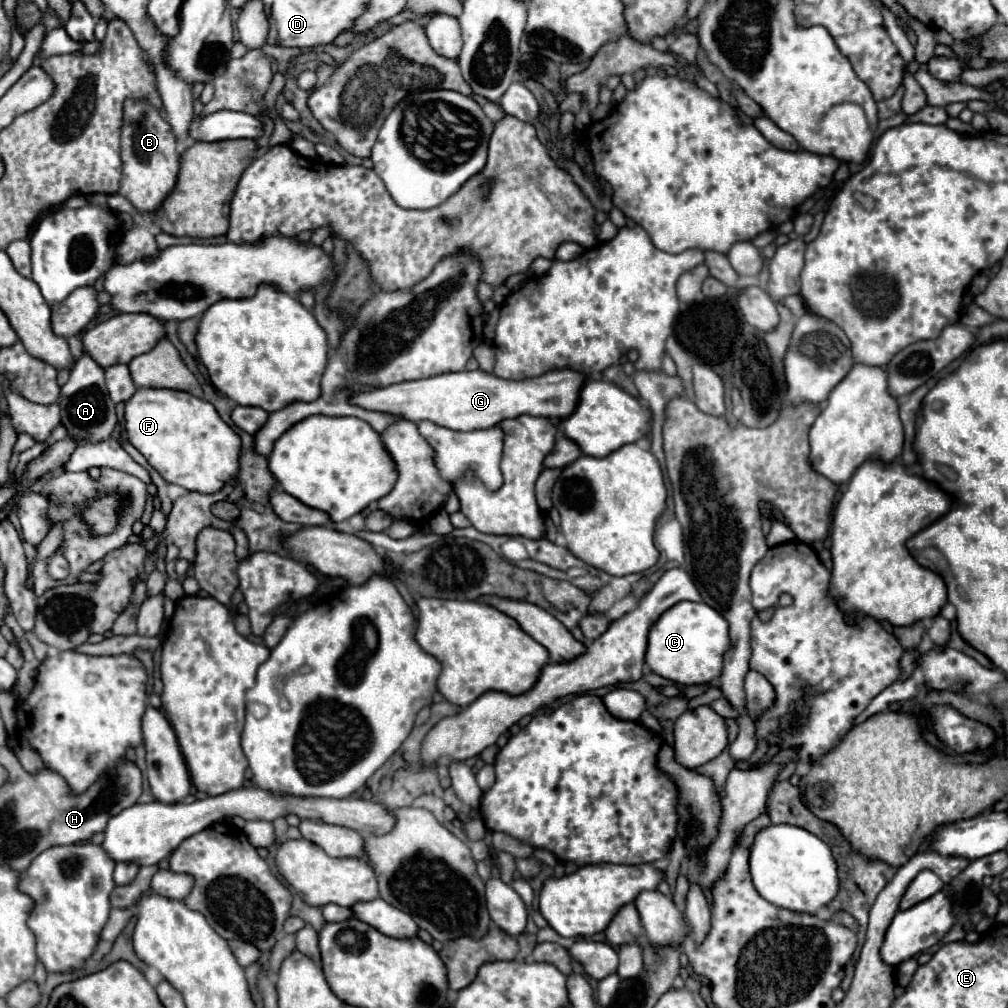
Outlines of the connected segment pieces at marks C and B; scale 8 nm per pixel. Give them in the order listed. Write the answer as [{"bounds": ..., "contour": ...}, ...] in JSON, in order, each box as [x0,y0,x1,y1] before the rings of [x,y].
[{"bounds":[646,601,728,685],"contour":[[[682,601],[660,615],[648,633],[646,665],[660,677],[678,685],[706,685],[722,671],[722,655],[728,649],[728,623],[706,603]]]},{"bounds":[120,99,180,213],"contour":[[[126,99],[124,101],[124,125],[122,125],[122,183],[120,183],[120,195],[132,201],[136,211],[140,213],[150,213],[160,207],[160,203],[166,199],[166,195],[172,191],[176,185],[178,177],[178,165],[180,155],[176,153],[176,135],[172,127],[168,125],[166,119],[162,119],[160,109],[154,107],[148,99]]]}]

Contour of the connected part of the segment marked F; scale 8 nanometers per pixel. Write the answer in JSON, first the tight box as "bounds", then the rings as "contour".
{"bounds":[124,387,240,493],"contour":[[[154,387],[136,389],[136,393],[124,405],[124,427],[126,427],[126,439],[146,457],[146,461],[164,477],[166,483],[180,485],[188,491],[214,493],[222,489],[226,479],[238,473],[240,437],[220,419],[212,403],[198,399],[186,391],[154,389]]]}

